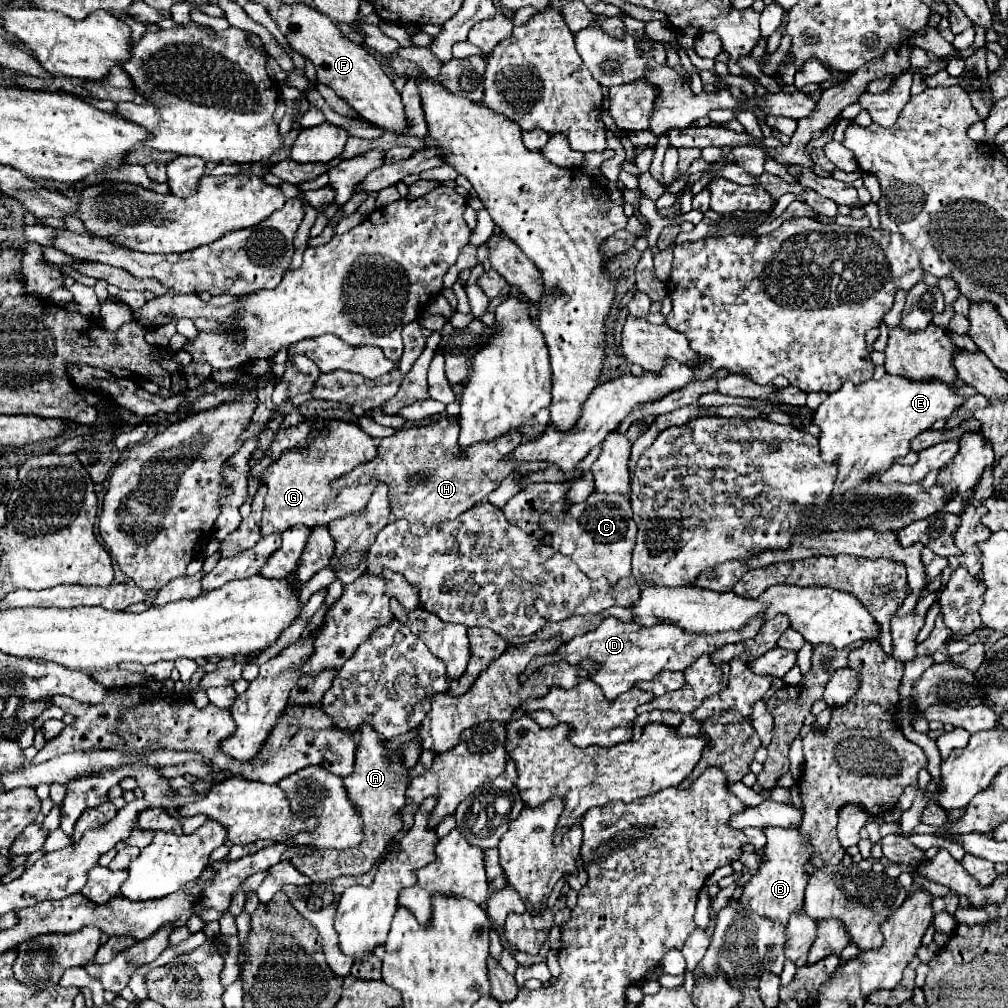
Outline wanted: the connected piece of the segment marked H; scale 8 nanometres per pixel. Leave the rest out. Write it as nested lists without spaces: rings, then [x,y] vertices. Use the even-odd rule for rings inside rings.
[[[449,419],[431,425],[399,427],[391,437],[379,441],[379,453],[375,457],[375,471],[371,481],[381,481],[389,485],[391,511],[397,519],[423,521],[427,527],[443,519],[455,519],[459,513],[471,509],[473,505],[487,499],[487,495],[499,487],[499,483],[515,469],[515,461],[505,459],[511,451],[521,445],[521,435],[501,435],[491,443],[477,443],[467,449],[467,455],[459,455],[459,423],[449,423]]]

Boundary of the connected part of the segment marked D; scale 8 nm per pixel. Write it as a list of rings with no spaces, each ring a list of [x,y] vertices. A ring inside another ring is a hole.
[[[755,615],[755,619],[751,619],[751,623],[747,627],[741,627],[739,631],[721,631],[719,635],[687,635],[685,631],[681,631],[681,627],[675,627],[673,623],[639,627],[637,623],[623,623],[617,617],[605,617],[595,631],[563,643],[559,651],[549,657],[549,661],[567,661],[571,665],[577,665],[585,657],[599,661],[601,667],[591,679],[603,689],[605,699],[615,699],[617,695],[635,687],[637,681],[651,681],[663,669],[685,671],[703,653],[713,653],[727,643],[741,643],[755,637],[763,621],[763,615]]]

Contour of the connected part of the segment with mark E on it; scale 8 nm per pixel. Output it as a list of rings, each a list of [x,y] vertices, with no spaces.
[[[883,375],[879,381],[869,379],[861,385],[851,381],[843,383],[835,393],[825,399],[815,415],[813,423],[819,425],[821,457],[827,463],[839,459],[839,475],[833,493],[845,493],[857,487],[865,477],[887,471],[897,457],[909,453],[909,443],[921,431],[931,429],[939,419],[947,419],[957,407],[965,403],[959,387],[947,387],[947,383],[913,381],[901,375]]]

